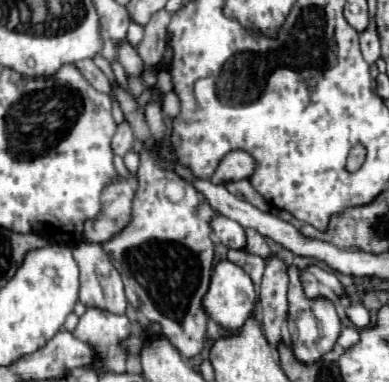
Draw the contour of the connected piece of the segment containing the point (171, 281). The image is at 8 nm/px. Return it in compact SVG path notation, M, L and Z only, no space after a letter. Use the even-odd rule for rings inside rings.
M150 150L140 152L136 176L138 190L132 200L132 218L120 234L102 242L102 248L124 280L128 302L144 318L158 322L166 338L170 338L184 358L192 358L200 354L206 340L208 314L200 302L212 274L214 246L210 240L210 218L214 210L192 184L160 168ZM172 180L184 186L184 198L180 202L172 202L164 194L164 186Z

